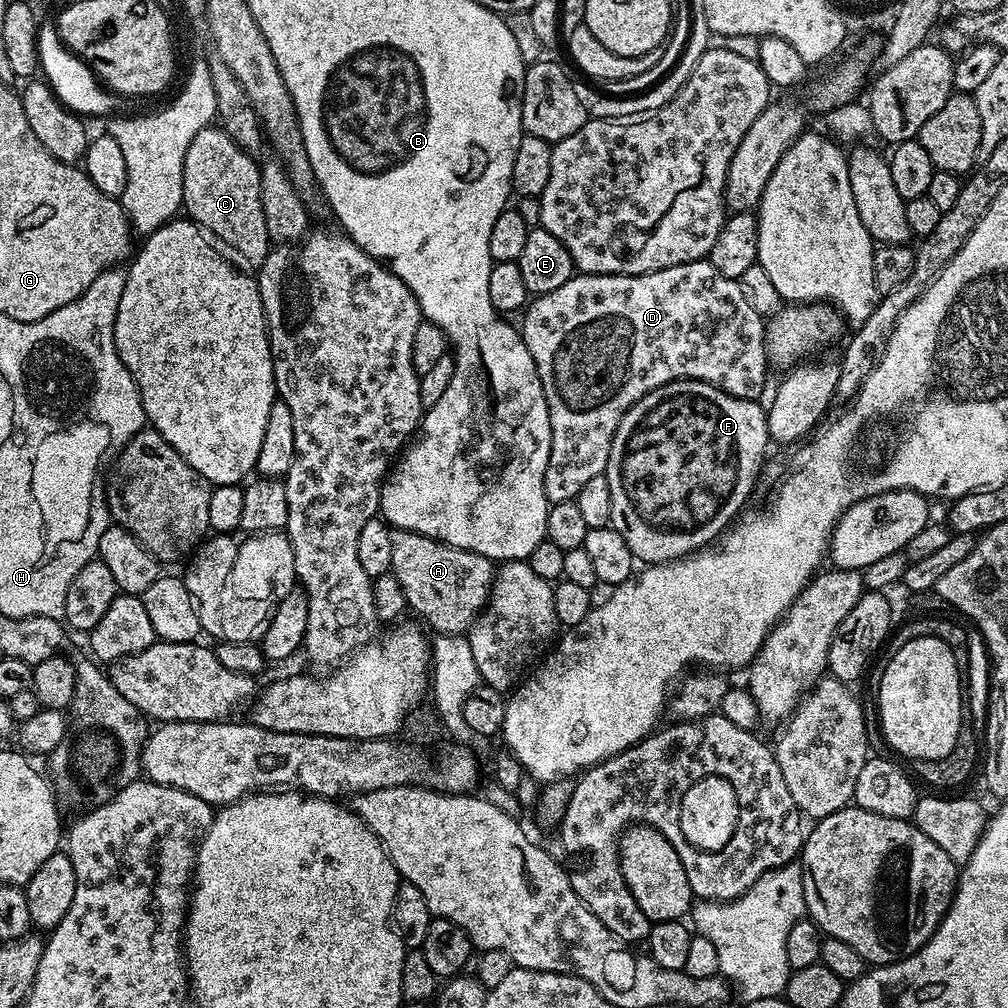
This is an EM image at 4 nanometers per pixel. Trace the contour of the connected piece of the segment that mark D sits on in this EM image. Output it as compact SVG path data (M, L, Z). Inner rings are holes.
M707 258L686 262L678 266L666 266L666 270L654 270L650 274L638 274L637 276L615 276L614 274L573 274L558 290L550 290L546 294L535 297L523 309L524 328L522 335L526 346L530 350L530 358L534 358L534 366L538 370L538 378L542 382L542 390L546 394L546 406L550 410L550 460L546 462L546 476L544 489L546 498L552 504L563 500L575 500L576 496L590 482L590 478L603 476L604 467L608 465L610 454L610 442L614 438L614 430L618 430L618 422L646 394L650 394L655 388L666 386L675 380L701 380L721 388L726 394L737 396L743 400L759 401L764 392L764 383L768 380L770 365L768 363L768 351L764 346L765 317L758 314L746 303L742 294L742 286L739 280L731 280L718 270Z

